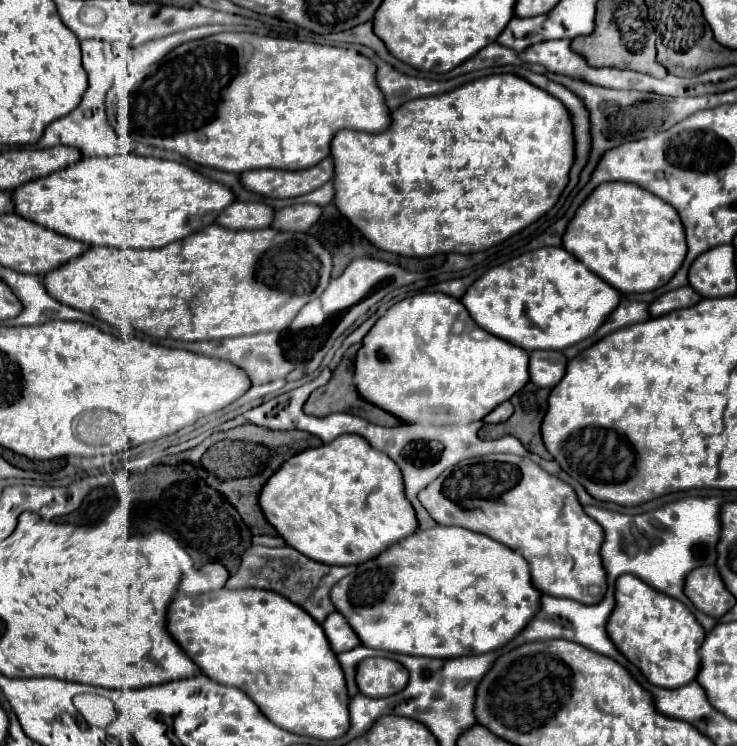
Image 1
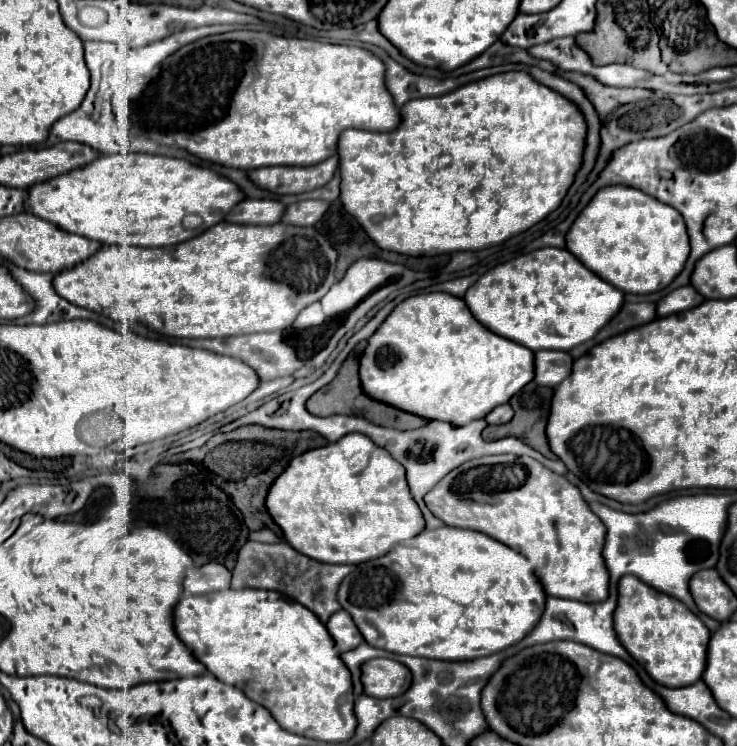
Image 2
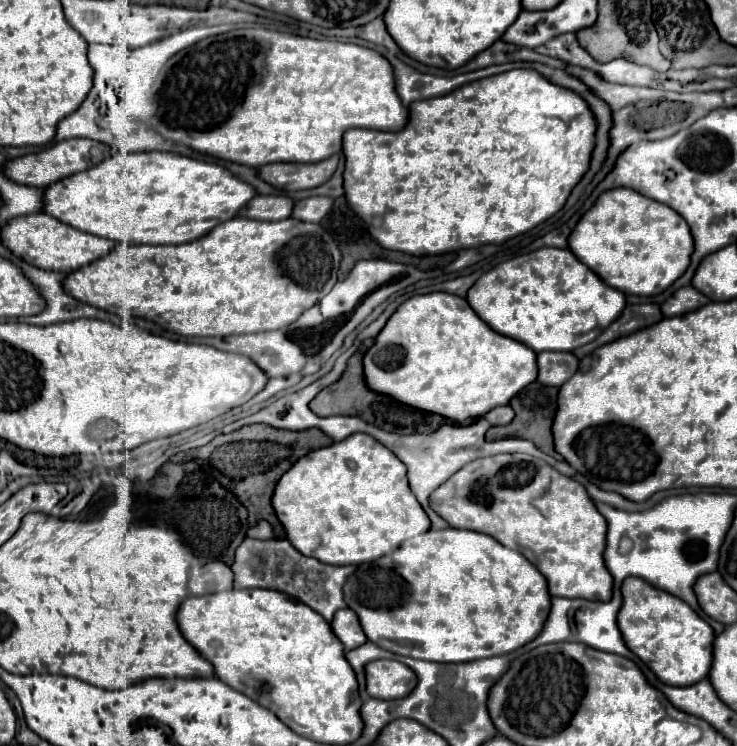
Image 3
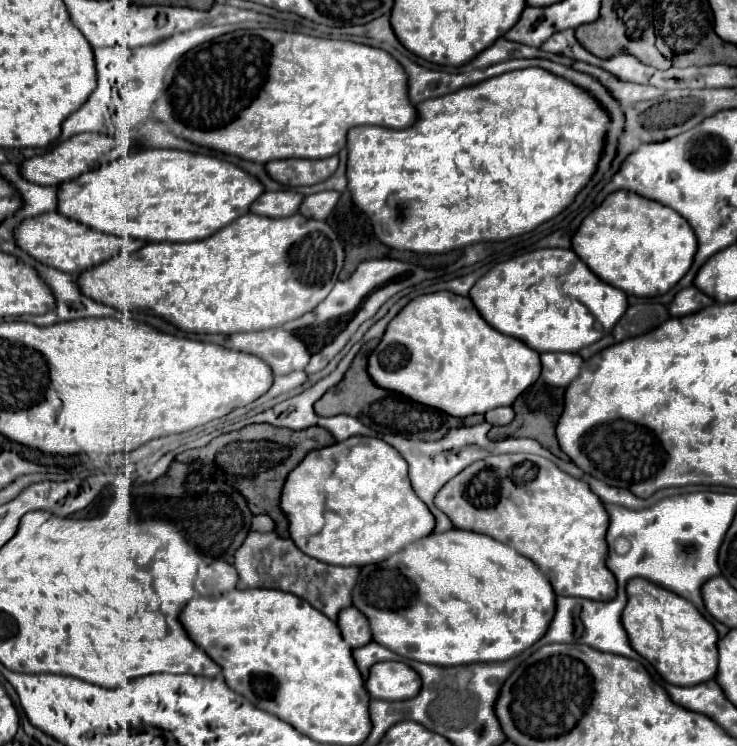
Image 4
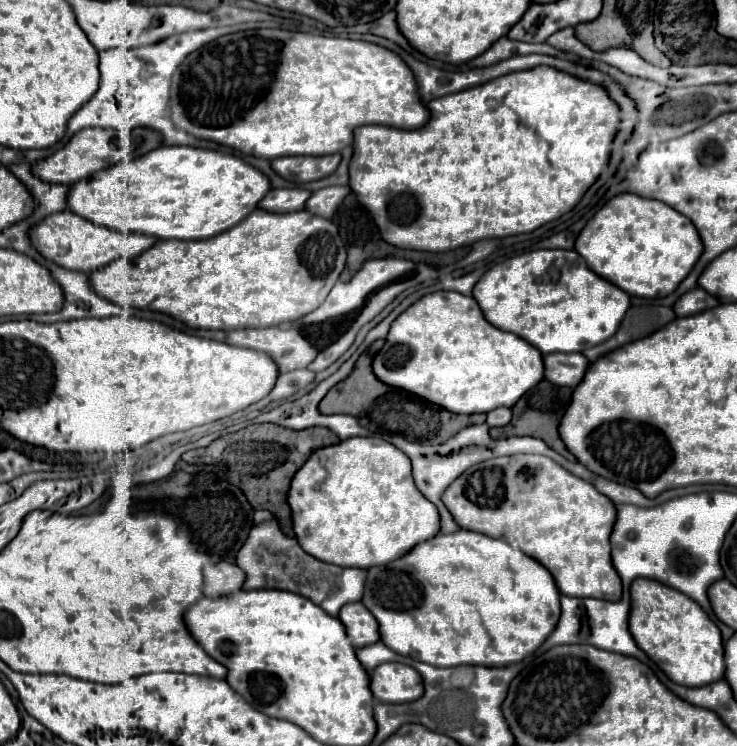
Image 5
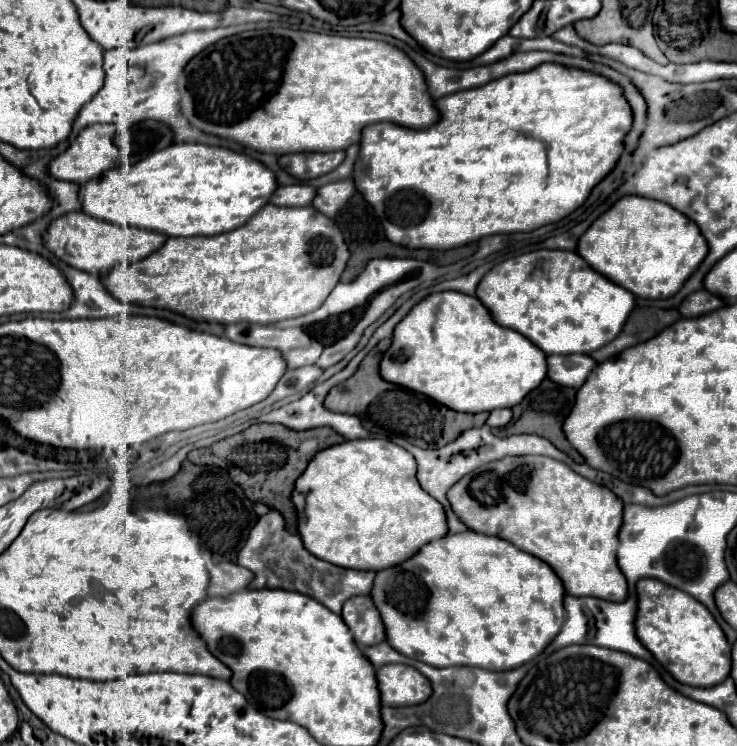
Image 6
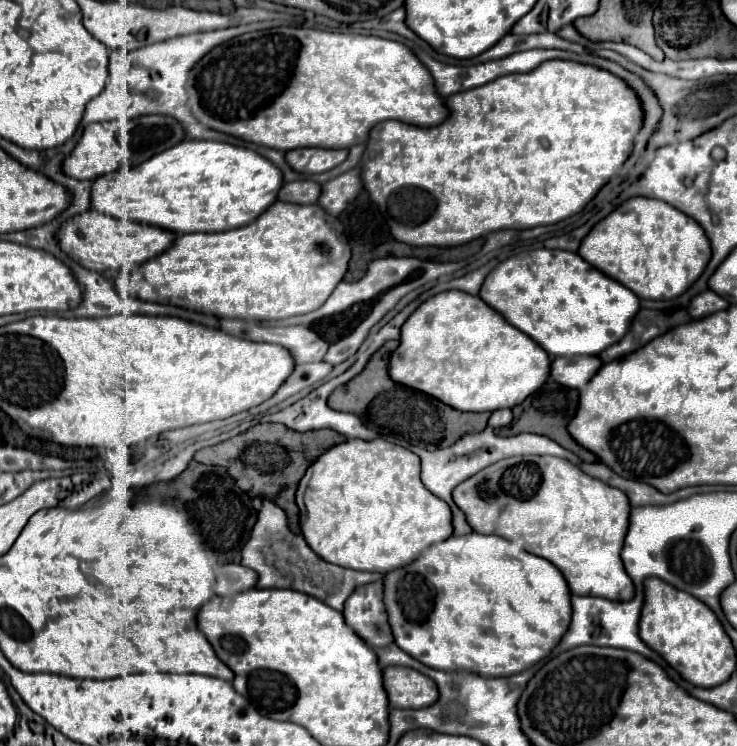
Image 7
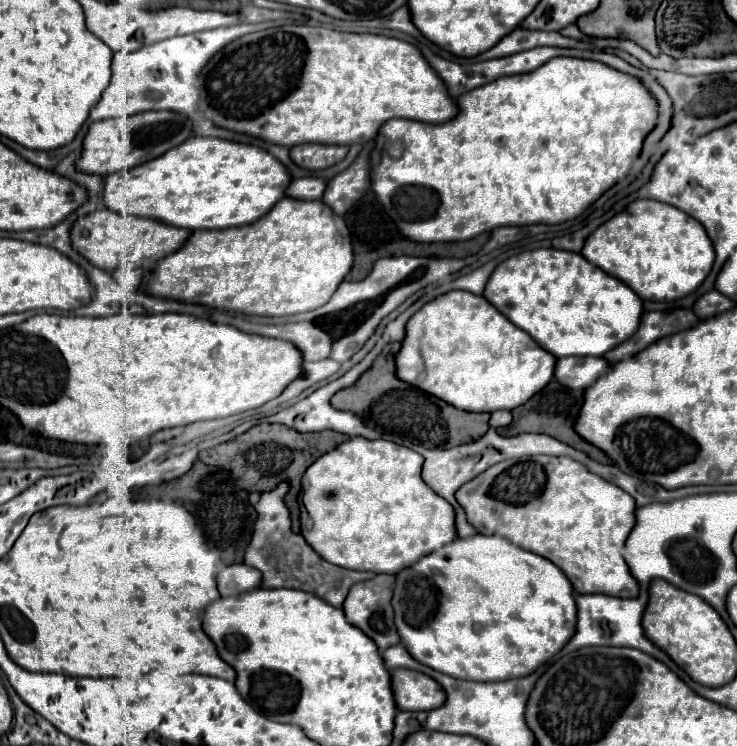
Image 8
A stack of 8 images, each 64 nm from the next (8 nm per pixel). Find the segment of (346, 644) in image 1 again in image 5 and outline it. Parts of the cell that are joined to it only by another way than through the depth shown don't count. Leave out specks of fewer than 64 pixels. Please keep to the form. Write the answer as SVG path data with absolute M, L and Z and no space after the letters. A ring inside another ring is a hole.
M352 602L346 604L340 610L340 622L346 628L346 634L352 642L354 648L362 648L368 644L378 642L378 624L374 620L374 616L360 604L360 602Z

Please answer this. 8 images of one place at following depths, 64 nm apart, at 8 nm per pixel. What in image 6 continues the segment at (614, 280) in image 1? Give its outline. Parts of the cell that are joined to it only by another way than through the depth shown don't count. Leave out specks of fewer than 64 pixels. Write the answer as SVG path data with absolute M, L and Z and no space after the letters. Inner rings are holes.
M624 196L580 236L576 250L596 272L638 298L670 298L694 274L708 254L698 226L660 200Z

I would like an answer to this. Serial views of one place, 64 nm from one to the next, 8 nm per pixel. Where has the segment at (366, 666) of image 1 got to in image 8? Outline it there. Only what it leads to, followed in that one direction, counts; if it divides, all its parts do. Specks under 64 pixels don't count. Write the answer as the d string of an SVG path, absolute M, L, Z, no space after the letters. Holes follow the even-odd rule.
M396 668L390 670L390 680L398 710L432 710L446 700L440 684L422 672Z

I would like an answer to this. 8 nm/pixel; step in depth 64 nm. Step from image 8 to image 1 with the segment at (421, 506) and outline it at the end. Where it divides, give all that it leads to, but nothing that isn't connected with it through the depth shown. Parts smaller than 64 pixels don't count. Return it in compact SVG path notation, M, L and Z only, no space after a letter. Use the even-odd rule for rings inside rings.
M356 434L340 436L330 444L308 448L288 458L276 470L276 474L270 476L258 500L264 518L276 528L288 546L302 552L304 556L310 556L310 560L330 566L362 564L362 560L378 556L378 552L384 552L390 544L414 534L418 528L414 508L404 496L400 468L384 452L374 450L364 438Z

